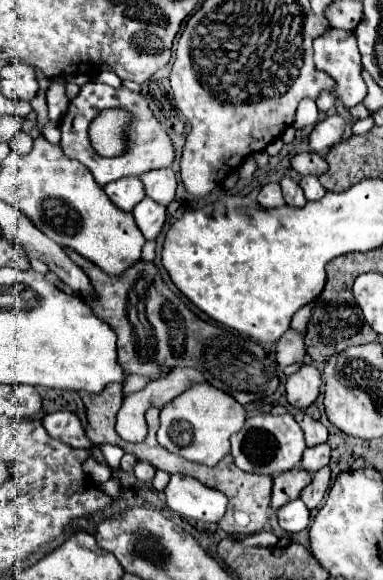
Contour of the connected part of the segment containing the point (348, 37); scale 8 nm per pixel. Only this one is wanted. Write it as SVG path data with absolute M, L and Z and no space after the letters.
M329 28L325 34L317 36L313 40L313 62L315 62L317 70L325 72L327 76L331 76L335 80L335 90L323 90L315 101L320 112L327 112L334 107L337 98L347 108L363 102L363 98L367 94L367 86L365 86L365 82L361 78L363 64L361 64L361 56L359 56L357 40L355 40L353 32L339 30L339 28Z

